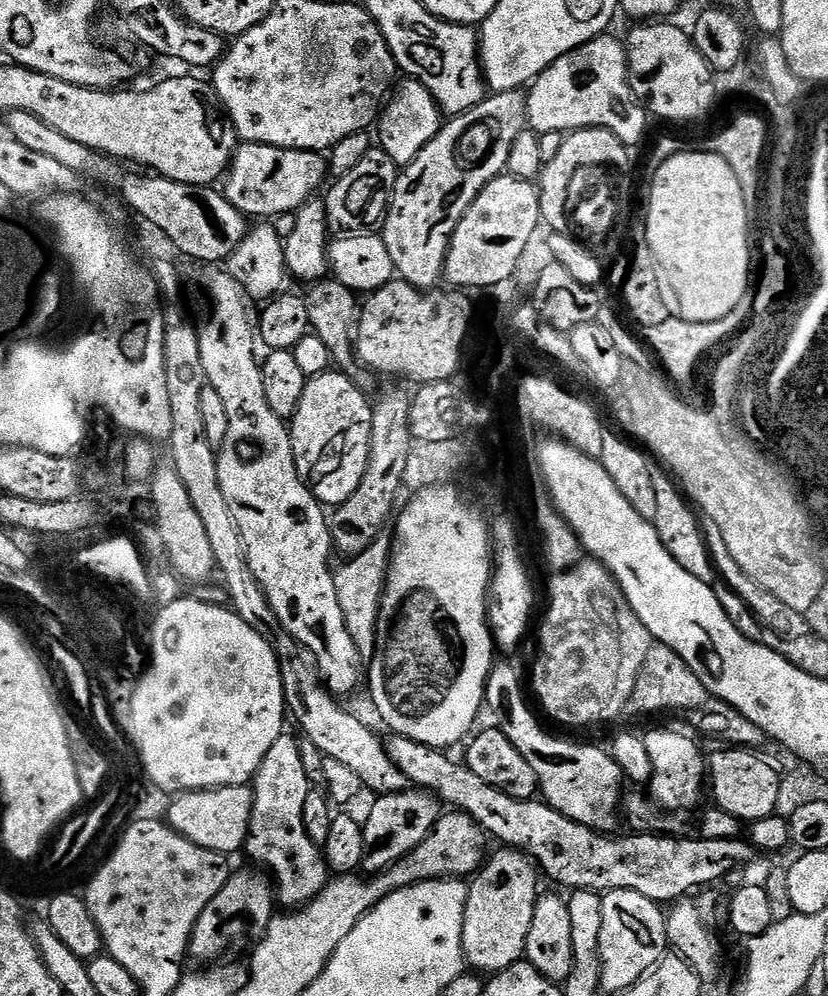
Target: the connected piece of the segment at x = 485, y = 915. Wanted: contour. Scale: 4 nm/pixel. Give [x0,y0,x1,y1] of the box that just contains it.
[462,846,538,974]

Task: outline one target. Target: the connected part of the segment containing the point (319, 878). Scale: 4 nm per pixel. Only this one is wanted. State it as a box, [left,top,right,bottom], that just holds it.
[243,734,330,910]

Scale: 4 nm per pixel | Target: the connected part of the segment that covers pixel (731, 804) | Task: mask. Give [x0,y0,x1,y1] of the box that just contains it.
[706,746,782,822]

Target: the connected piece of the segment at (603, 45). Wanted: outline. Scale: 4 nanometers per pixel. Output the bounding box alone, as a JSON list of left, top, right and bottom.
[527,34,630,134]

